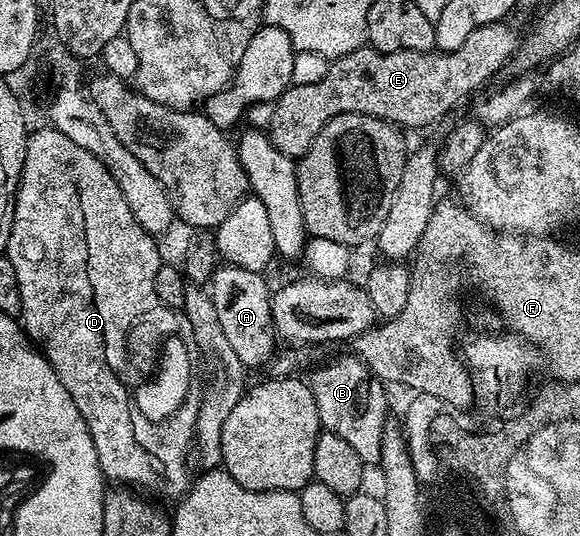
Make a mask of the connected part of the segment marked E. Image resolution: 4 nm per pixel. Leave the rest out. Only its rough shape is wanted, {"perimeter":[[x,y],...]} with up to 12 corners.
{"perimeter":[[485,24],[455,52],[339,56],[273,101],[270,140],[300,158],[333,116],[406,128],[446,116],[520,45]]}

